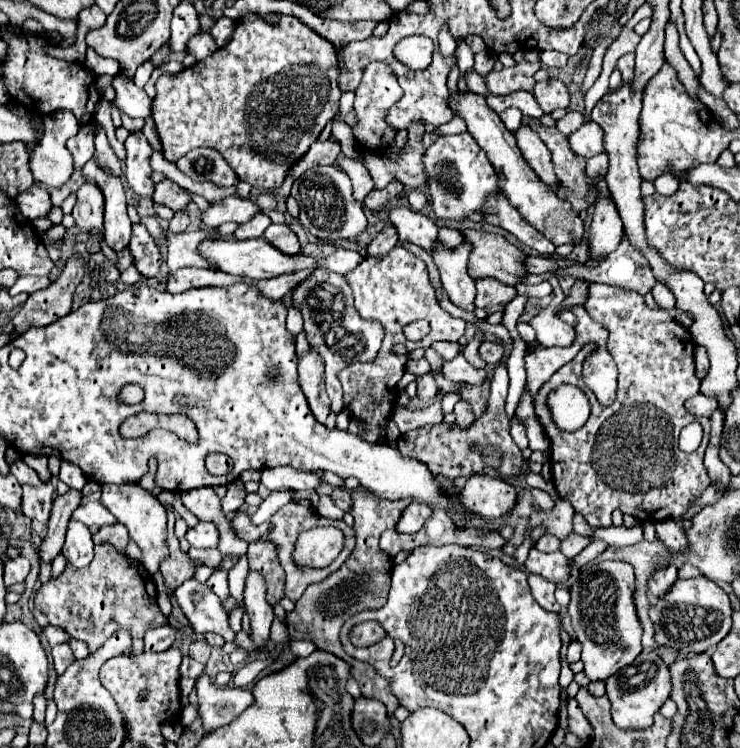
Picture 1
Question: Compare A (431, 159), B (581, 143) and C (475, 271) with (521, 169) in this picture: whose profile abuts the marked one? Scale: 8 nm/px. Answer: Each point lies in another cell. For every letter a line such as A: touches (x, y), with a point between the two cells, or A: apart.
A: touches (487, 157)
B: apart
C: apart

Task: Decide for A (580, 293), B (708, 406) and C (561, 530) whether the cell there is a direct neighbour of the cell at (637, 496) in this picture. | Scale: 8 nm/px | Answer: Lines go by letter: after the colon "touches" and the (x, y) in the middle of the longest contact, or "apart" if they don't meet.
A: touches (588, 295)
B: touches (692, 413)
C: touches (568, 502)

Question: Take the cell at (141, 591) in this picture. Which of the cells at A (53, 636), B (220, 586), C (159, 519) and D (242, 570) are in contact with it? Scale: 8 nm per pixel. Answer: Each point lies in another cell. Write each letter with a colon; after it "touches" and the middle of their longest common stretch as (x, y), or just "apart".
A: touches (61, 628)
B: apart
C: touches (145, 568)
D: apart

